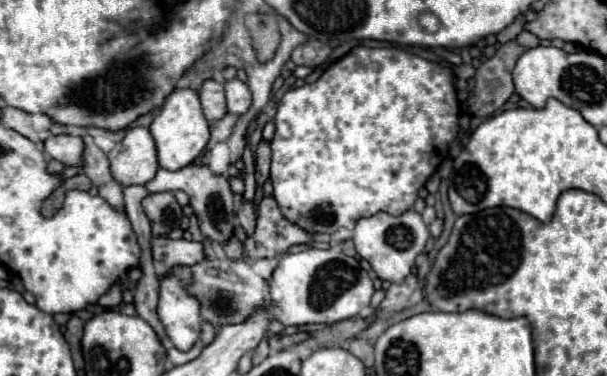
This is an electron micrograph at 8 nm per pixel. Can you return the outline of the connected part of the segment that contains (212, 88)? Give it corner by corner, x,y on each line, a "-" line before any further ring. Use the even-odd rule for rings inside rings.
206,80
202,84
202,88
198,90
200,94
200,102
202,102
202,110
204,116
208,120
220,120
228,114
228,106
226,106
226,96
224,96
224,86
218,84
216,80

